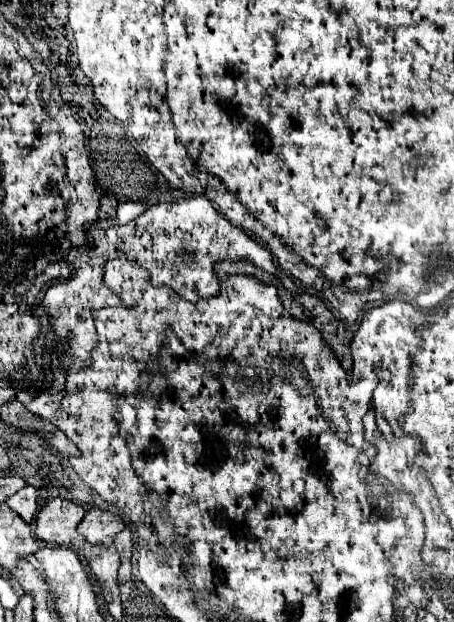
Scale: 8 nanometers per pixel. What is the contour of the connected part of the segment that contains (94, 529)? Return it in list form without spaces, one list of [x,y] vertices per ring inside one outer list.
[[[90,508],[84,520],[78,524],[78,532],[86,538],[88,544],[104,544],[104,546],[112,546],[112,538],[124,528],[126,524],[120,518],[100,508]]]

